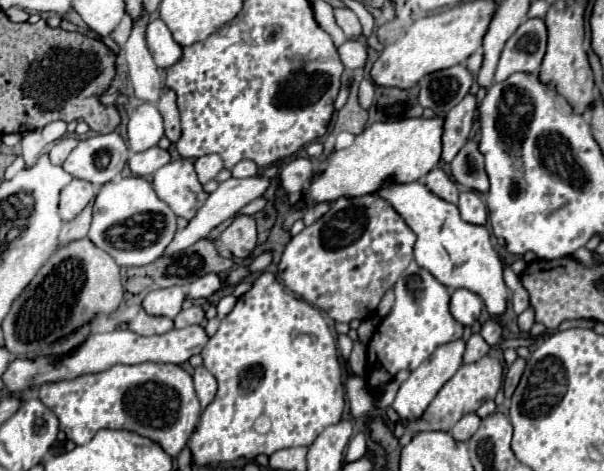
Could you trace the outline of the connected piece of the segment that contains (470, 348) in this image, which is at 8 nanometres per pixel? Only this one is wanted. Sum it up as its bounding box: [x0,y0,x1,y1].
[463,333,489,363]

